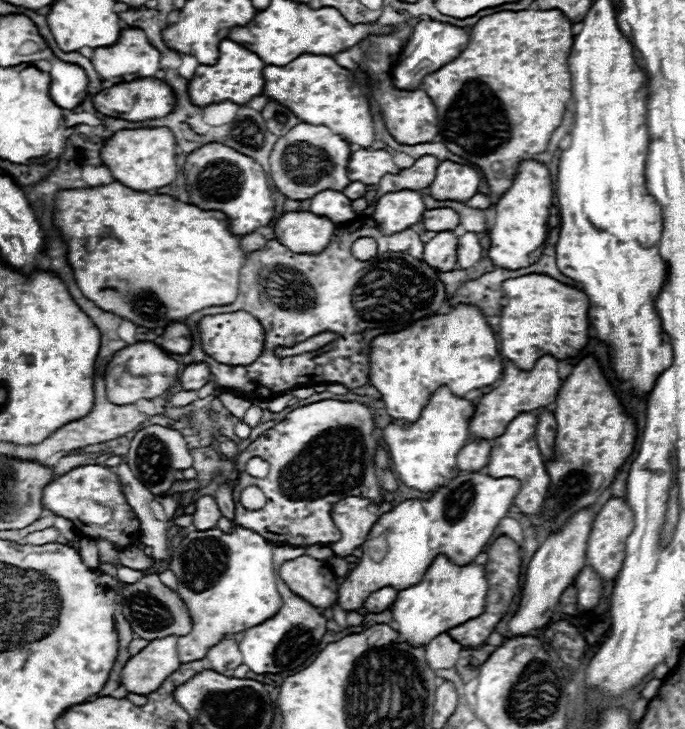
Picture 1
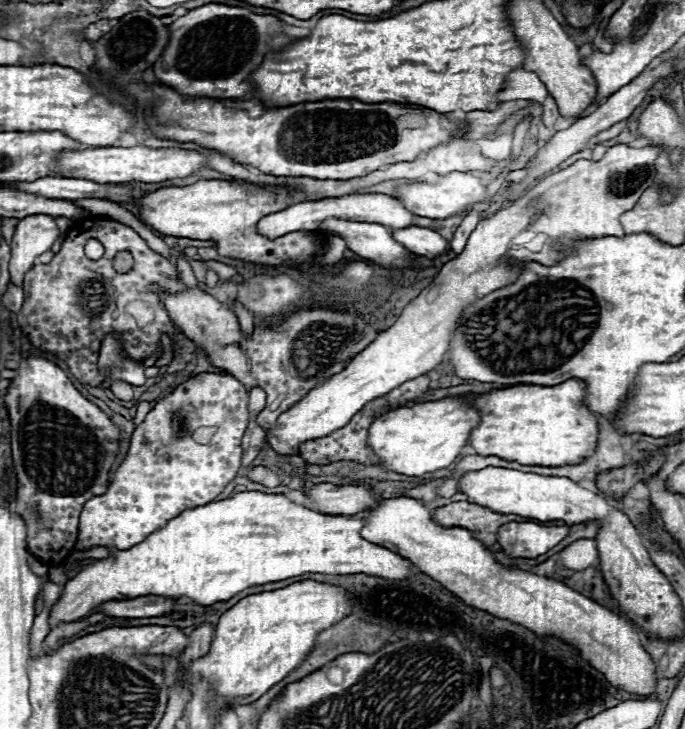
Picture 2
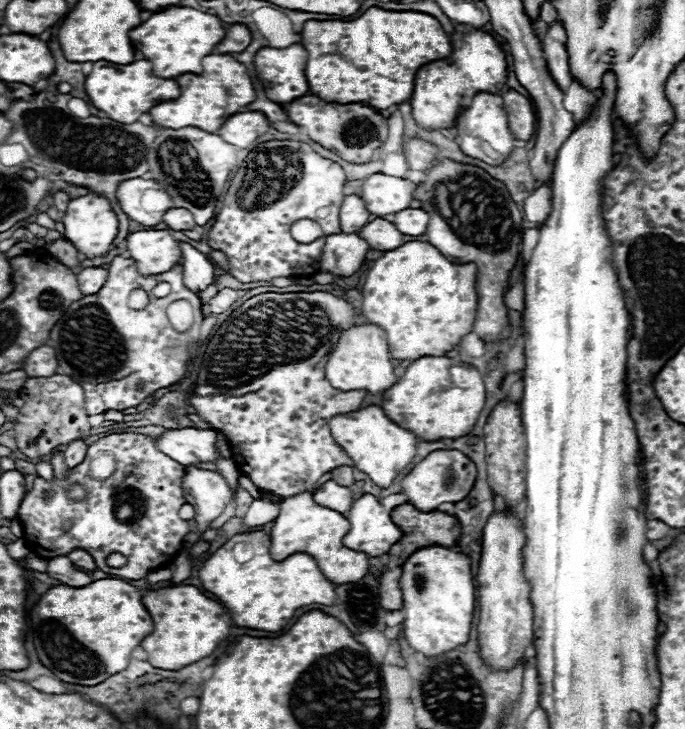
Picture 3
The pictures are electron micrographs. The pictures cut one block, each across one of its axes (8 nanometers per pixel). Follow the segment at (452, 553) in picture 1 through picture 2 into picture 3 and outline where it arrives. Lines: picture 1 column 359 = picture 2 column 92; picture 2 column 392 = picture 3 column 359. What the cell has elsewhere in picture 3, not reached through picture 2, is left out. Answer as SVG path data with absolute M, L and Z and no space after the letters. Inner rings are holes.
M302 492L280 504L280 514L270 530L270 556L272 560L282 562L296 552L304 552L316 560L318 568L332 584L348 584L352 580L364 578L368 572L368 554L354 552L342 544L342 538L348 530L350 524L340 512L318 506L310 492Z

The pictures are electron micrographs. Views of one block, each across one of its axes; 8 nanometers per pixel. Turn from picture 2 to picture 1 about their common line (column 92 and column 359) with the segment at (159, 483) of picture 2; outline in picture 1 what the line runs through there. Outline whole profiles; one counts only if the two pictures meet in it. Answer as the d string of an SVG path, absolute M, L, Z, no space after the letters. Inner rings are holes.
M346 496L344 500L336 502L336 506L330 510L330 516L334 524L338 526L342 538L340 544L330 544L334 554L338 556L350 556L352 550L362 546L372 526L378 522L378 518L392 510L390 502L374 504L368 498L358 496Z

